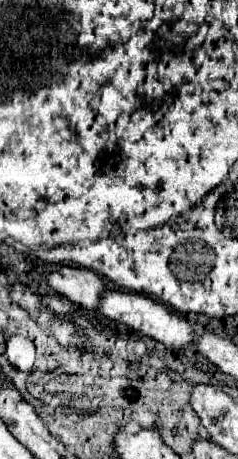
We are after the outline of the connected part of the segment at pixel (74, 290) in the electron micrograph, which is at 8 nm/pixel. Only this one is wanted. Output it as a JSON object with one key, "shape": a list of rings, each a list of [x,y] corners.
{"shape":[[[59,268],[49,274],[49,286],[61,296],[69,298],[73,304],[97,312],[99,296],[107,292],[107,284],[95,272],[85,268]]]}

